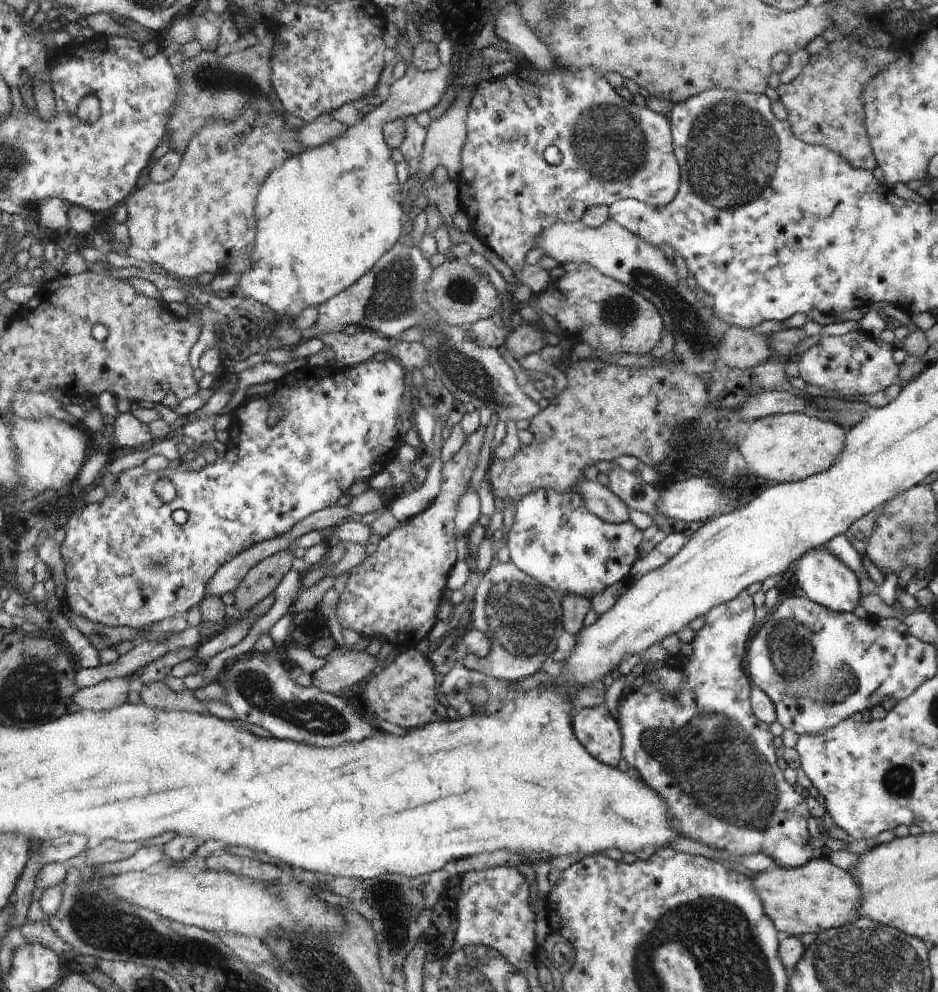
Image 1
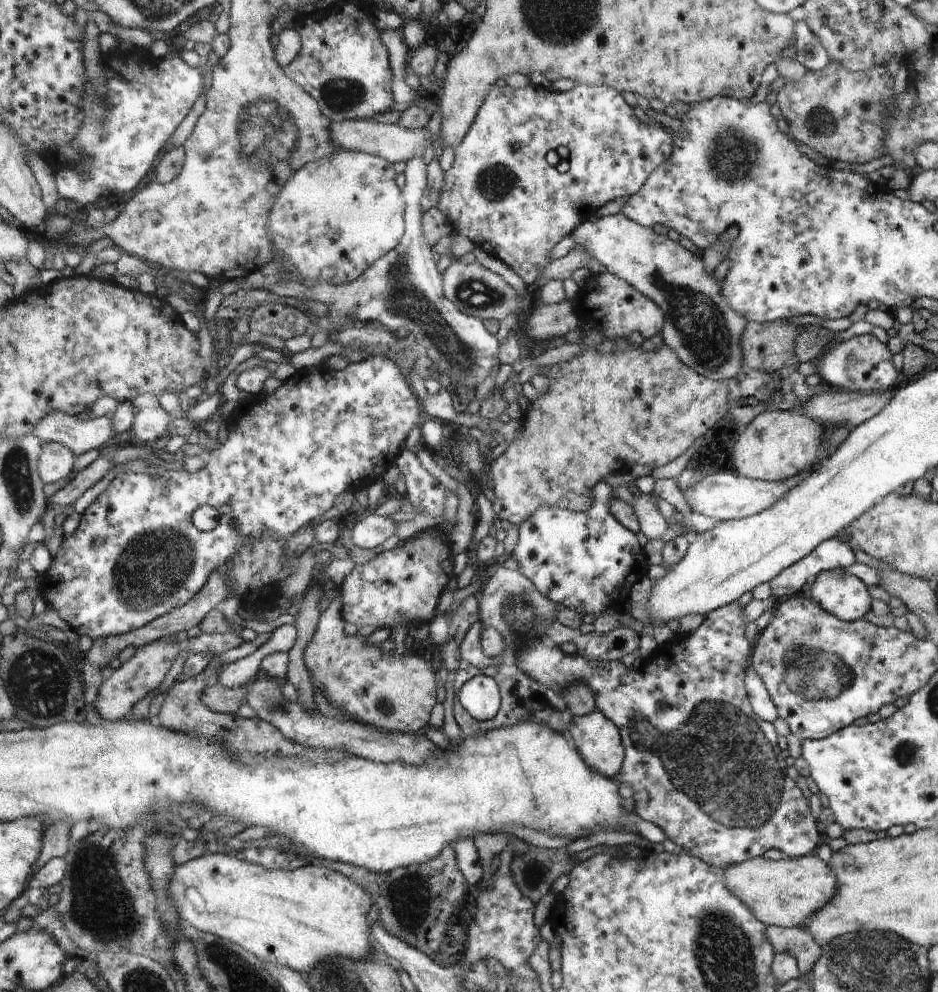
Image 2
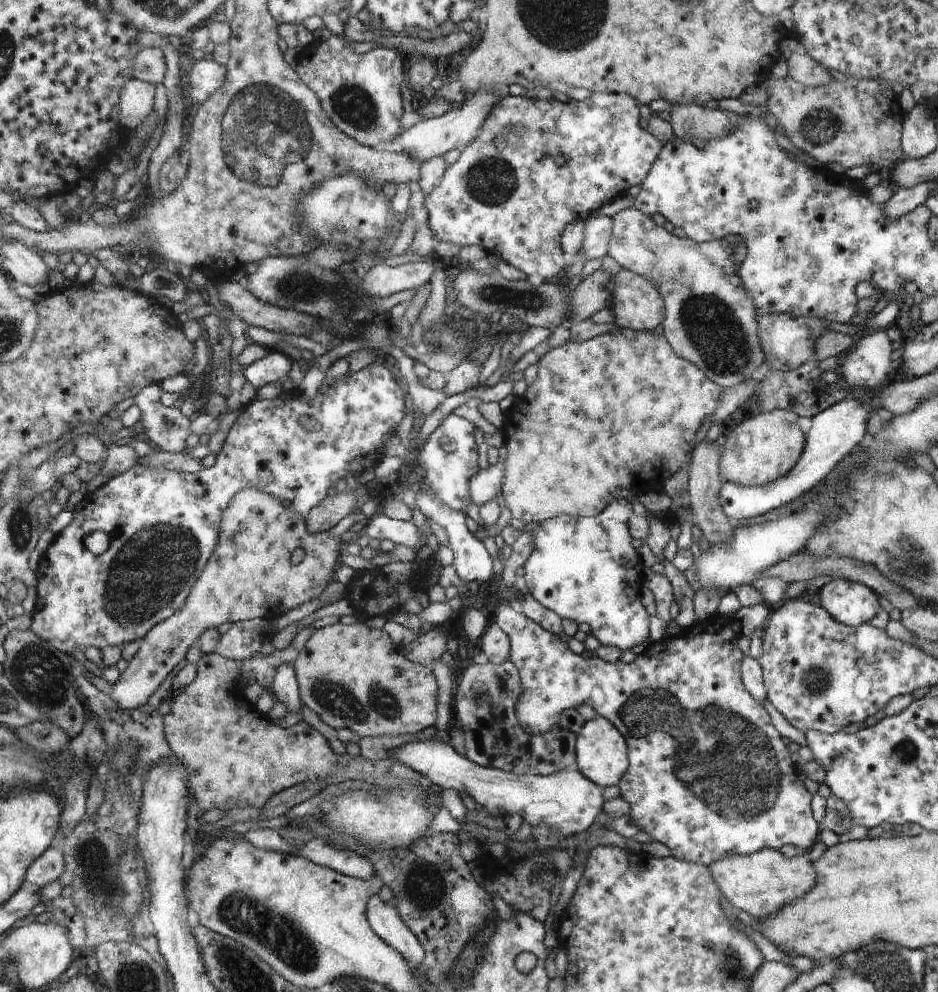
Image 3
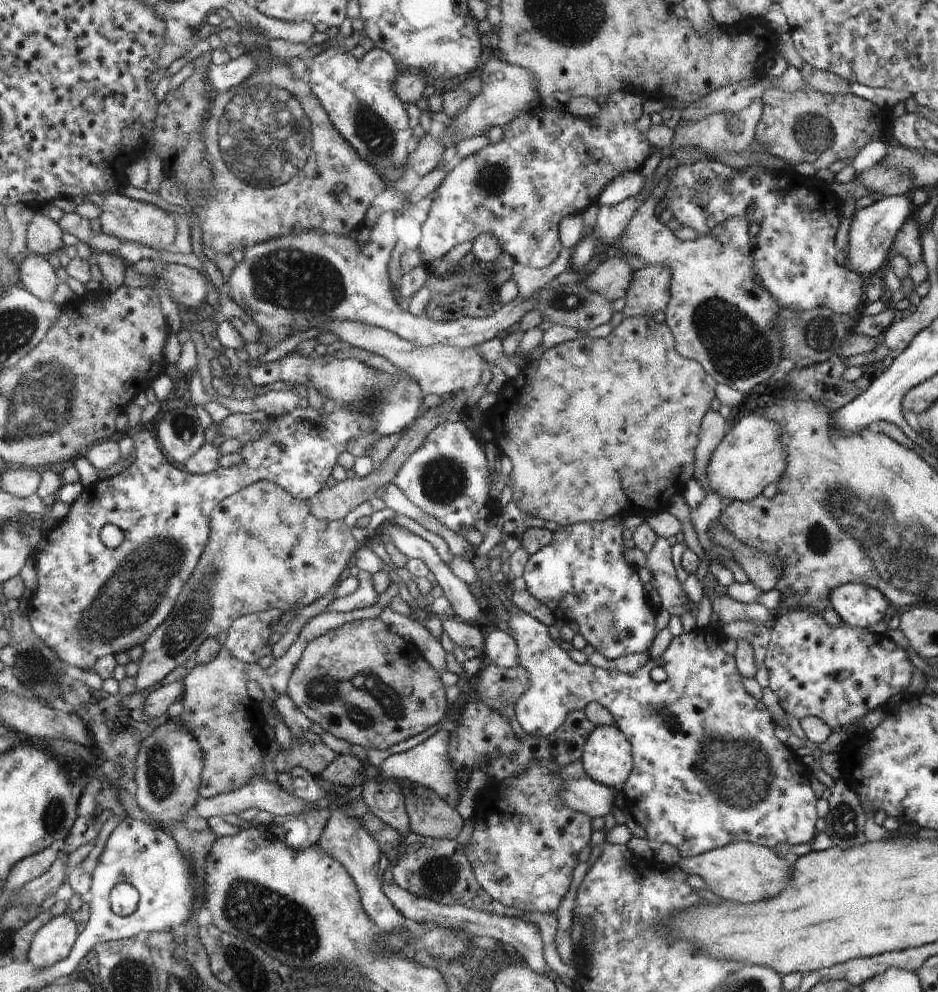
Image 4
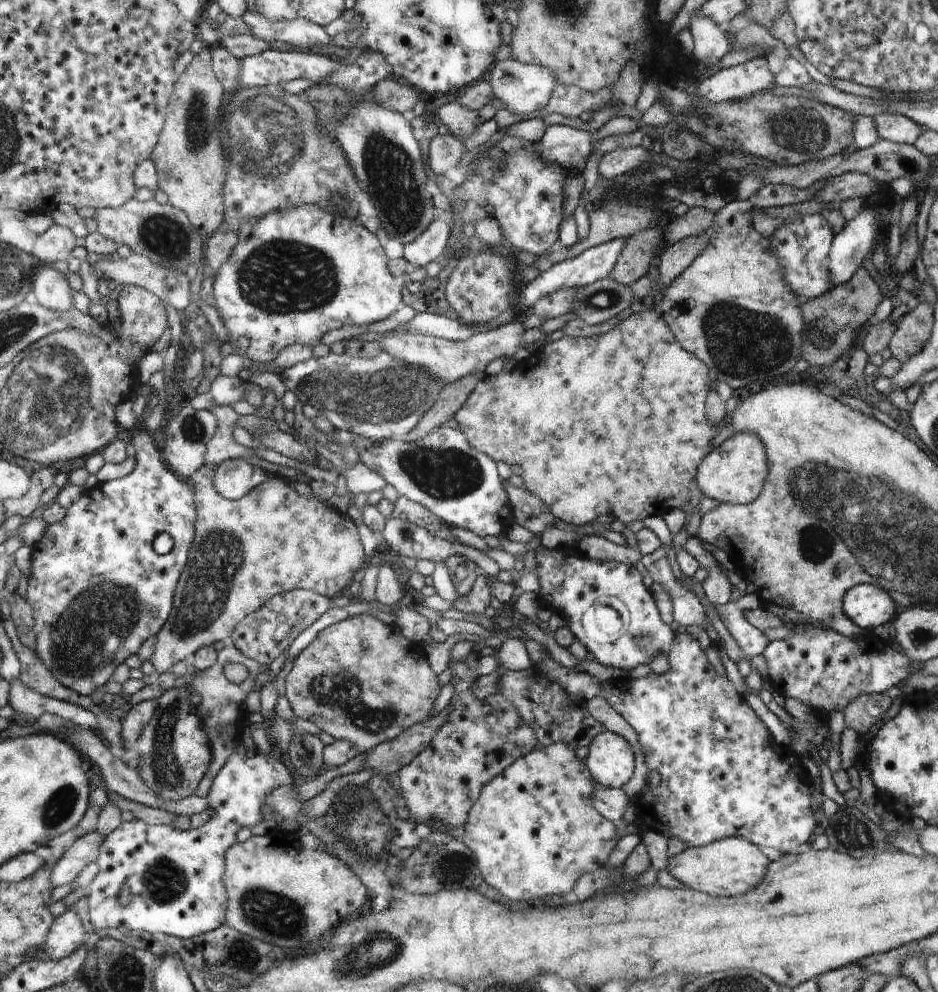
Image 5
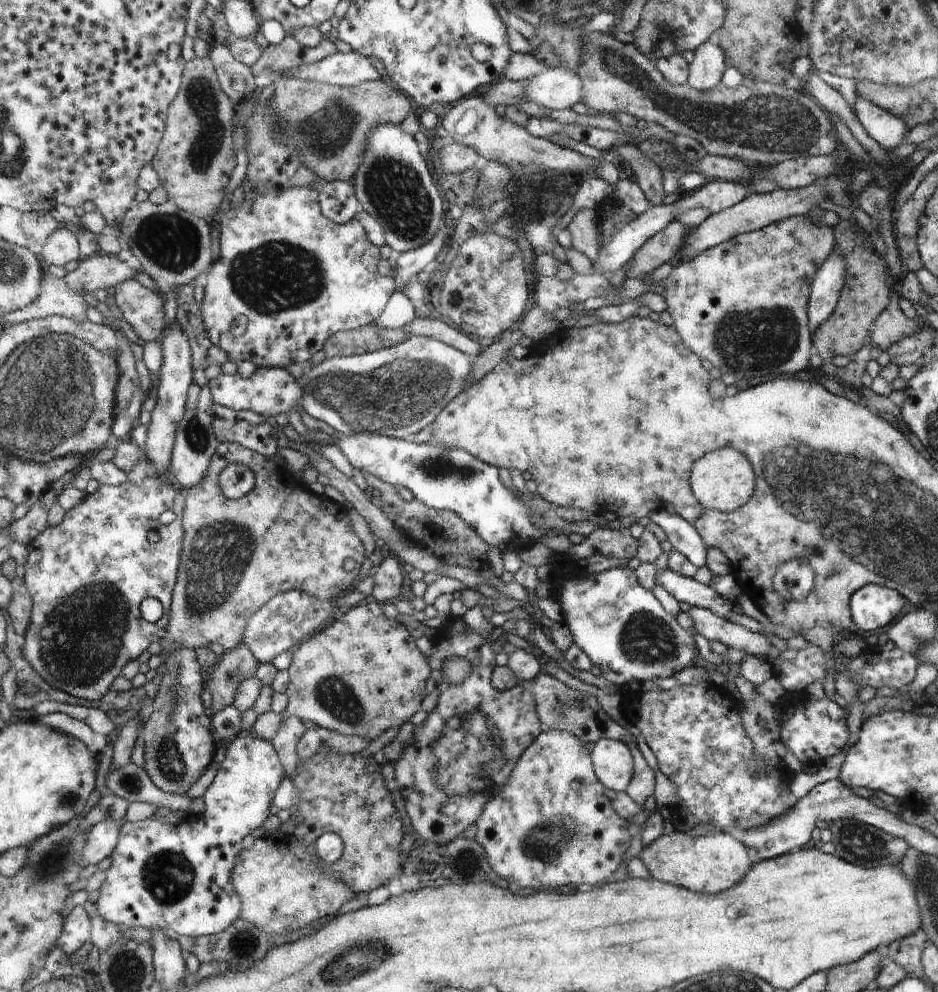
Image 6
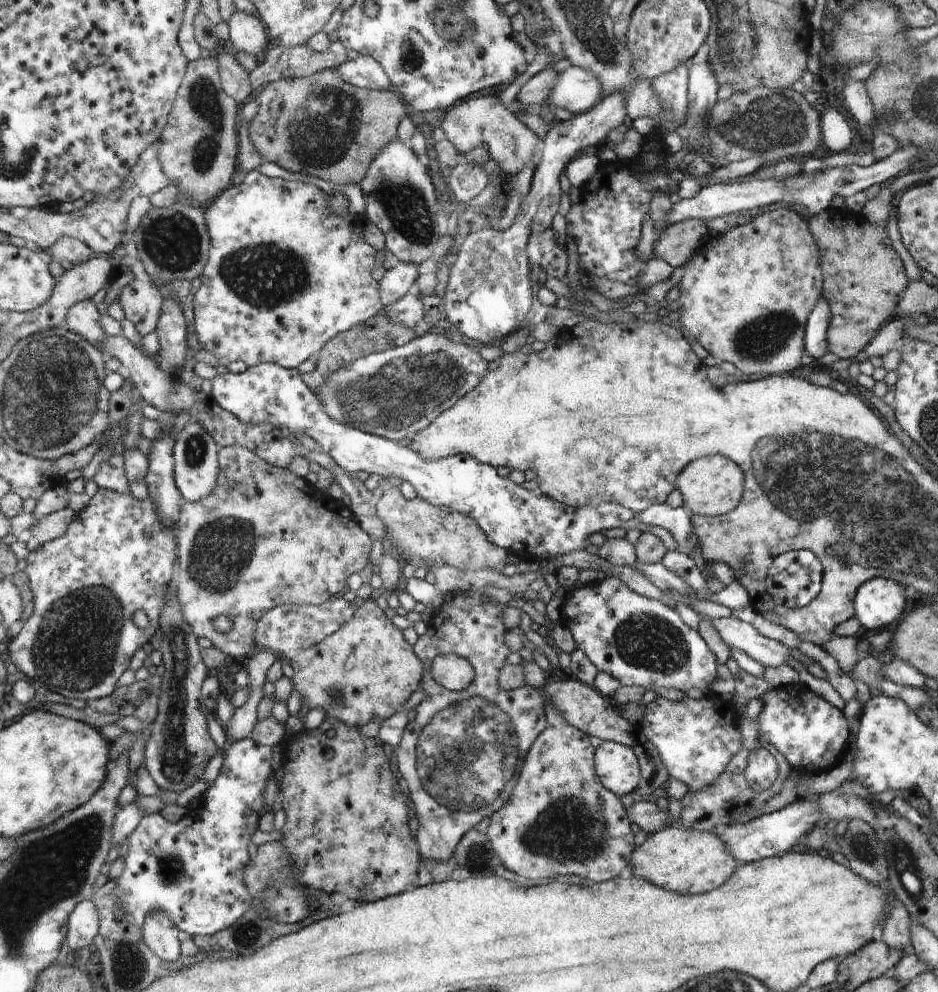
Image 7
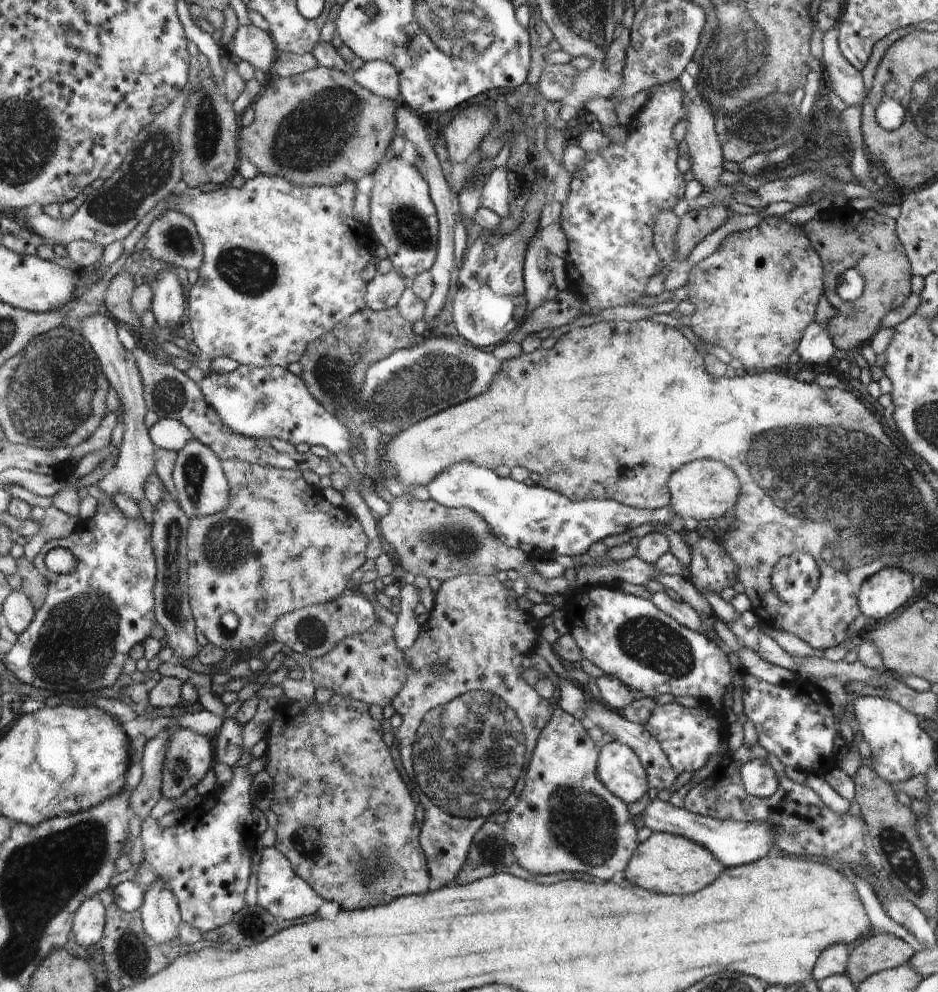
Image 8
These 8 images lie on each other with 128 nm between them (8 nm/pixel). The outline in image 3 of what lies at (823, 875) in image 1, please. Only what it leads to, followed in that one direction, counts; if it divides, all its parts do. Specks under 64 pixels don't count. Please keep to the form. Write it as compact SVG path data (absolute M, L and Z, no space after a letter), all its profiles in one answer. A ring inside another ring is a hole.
M760 849L756 853L729 854L708 866L720 892L732 903L734 909L744 910L761 919L786 908L792 901L806 896L818 880L818 872L808 854L788 857L776 849Z

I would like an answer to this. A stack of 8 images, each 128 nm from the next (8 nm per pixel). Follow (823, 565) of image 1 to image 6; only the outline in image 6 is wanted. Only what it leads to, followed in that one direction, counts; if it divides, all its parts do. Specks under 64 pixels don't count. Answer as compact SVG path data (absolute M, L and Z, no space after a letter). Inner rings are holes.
M879 583L864 585L860 594L852 598L852 620L858 632L874 632L896 620L906 599L899 591Z

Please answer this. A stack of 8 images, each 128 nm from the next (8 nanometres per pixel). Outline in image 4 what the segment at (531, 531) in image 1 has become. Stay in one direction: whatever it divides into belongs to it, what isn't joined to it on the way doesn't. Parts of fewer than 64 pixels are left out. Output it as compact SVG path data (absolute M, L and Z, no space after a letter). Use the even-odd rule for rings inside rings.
M606 519L597 523L574 523L563 525L553 533L553 541L531 554L526 562L522 577L530 594L550 608L556 620L577 622L578 634L608 660L618 660L636 652L649 652L652 640L658 632L656 616L648 604L649 600L646 600L647 588L642 588L638 572L622 558L624 544L620 522ZM598 608L600 614L596 614L596 622L588 622L586 626L586 618Z

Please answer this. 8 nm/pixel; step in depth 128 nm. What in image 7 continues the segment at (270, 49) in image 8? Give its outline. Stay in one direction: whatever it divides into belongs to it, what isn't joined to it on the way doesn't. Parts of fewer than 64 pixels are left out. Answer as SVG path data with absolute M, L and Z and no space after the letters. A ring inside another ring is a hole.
M237 10L228 24L231 29L230 39L239 51L253 54L259 58L263 56L270 40L260 18Z

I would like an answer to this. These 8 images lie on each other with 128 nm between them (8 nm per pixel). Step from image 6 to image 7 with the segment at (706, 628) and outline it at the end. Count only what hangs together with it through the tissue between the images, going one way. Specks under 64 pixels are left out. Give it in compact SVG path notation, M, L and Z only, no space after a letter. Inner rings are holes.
M735 616L712 619L720 638L731 648L742 650L763 667L790 666L794 654L791 648L764 637L753 625Z

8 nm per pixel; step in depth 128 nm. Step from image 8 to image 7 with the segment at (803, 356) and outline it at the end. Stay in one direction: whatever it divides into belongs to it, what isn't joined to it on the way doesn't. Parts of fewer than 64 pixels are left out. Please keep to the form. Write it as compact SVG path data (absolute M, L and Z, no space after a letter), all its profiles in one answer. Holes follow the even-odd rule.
M820 298L807 321L807 351L814 359L822 358L829 352L827 330L830 328L830 322L830 304L826 298Z

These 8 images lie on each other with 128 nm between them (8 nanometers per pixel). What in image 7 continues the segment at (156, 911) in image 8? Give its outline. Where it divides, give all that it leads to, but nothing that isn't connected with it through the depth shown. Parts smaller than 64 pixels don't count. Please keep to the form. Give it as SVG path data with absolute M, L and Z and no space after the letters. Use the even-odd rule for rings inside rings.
M164 912L154 913L145 919L144 936L148 946L152 947L165 961L176 962L182 954L182 931L174 919Z

